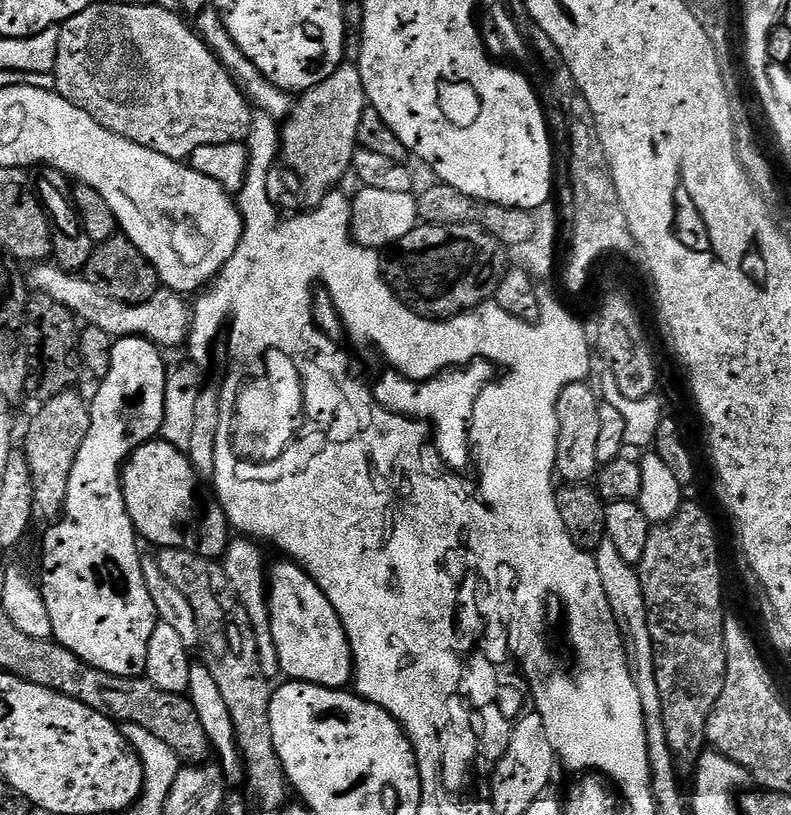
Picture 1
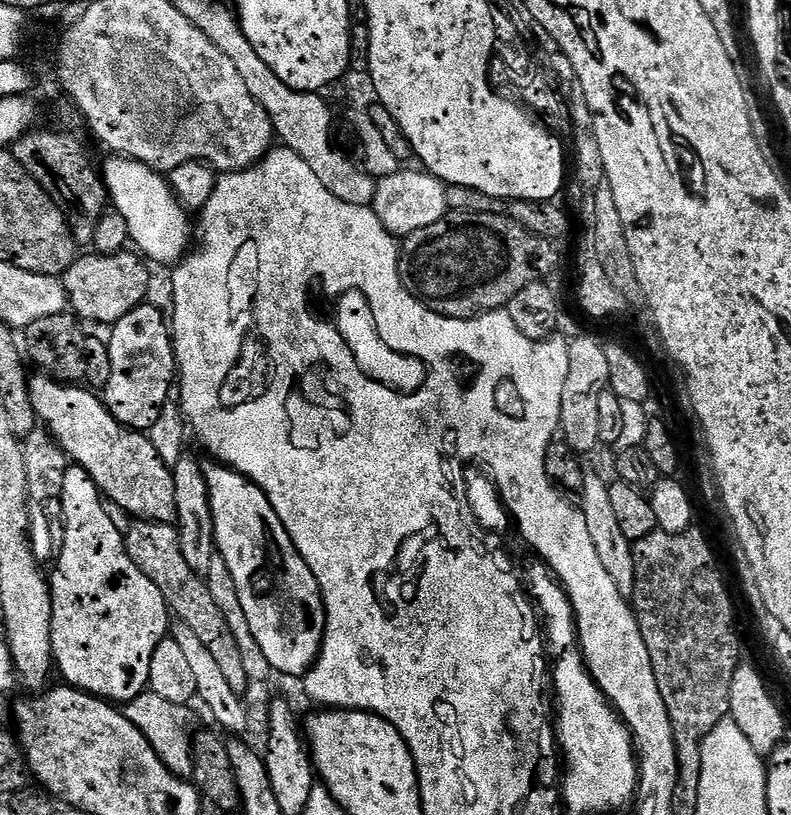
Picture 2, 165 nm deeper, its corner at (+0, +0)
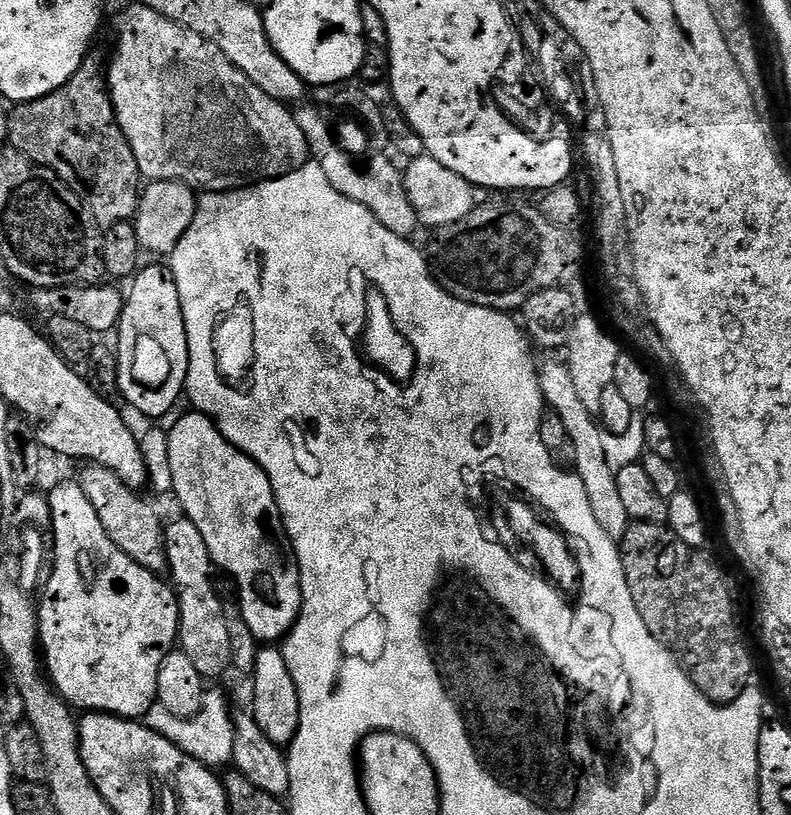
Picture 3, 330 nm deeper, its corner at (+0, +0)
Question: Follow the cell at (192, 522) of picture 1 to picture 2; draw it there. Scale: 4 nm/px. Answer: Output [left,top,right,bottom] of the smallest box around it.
[28,374,176,524]

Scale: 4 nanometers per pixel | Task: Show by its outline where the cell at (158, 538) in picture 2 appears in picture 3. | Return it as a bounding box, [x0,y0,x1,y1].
[78,466,168,574]

